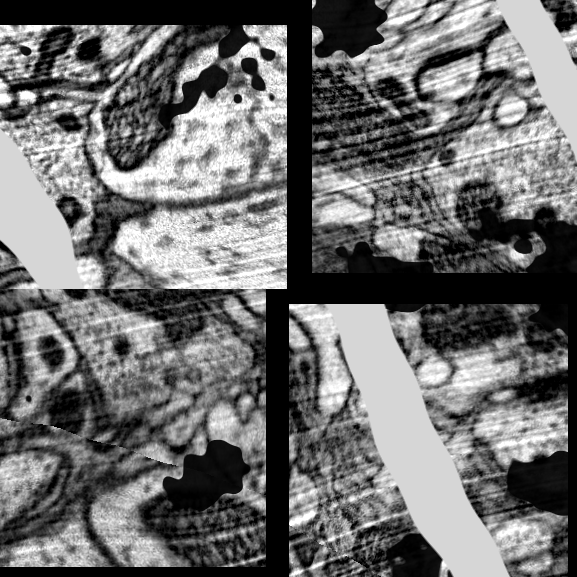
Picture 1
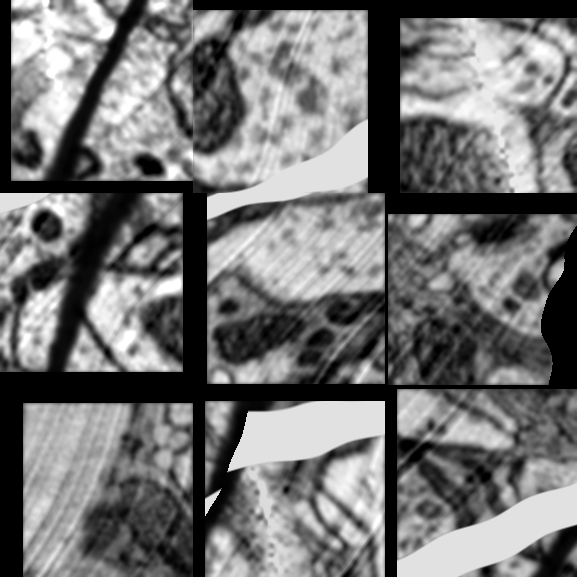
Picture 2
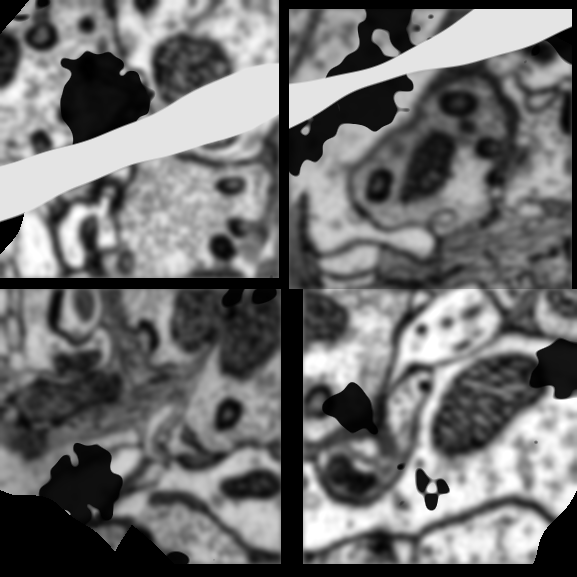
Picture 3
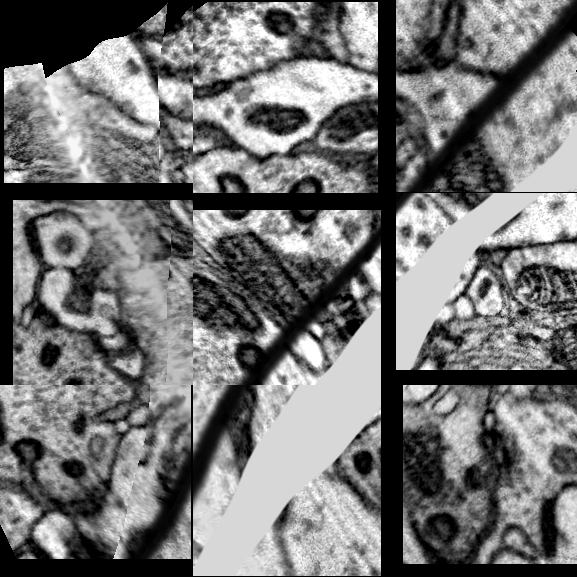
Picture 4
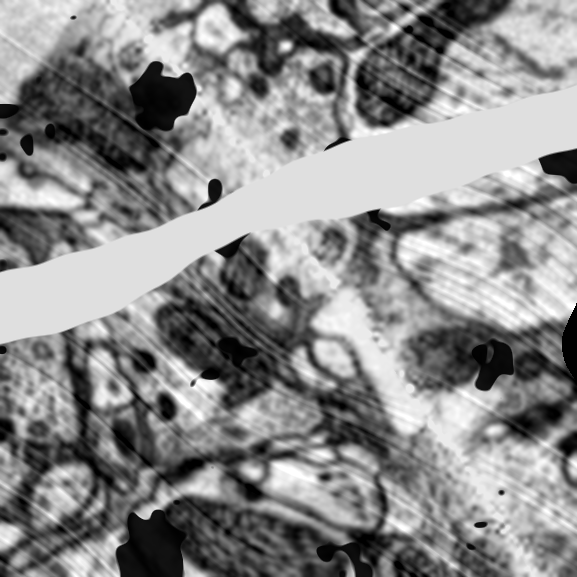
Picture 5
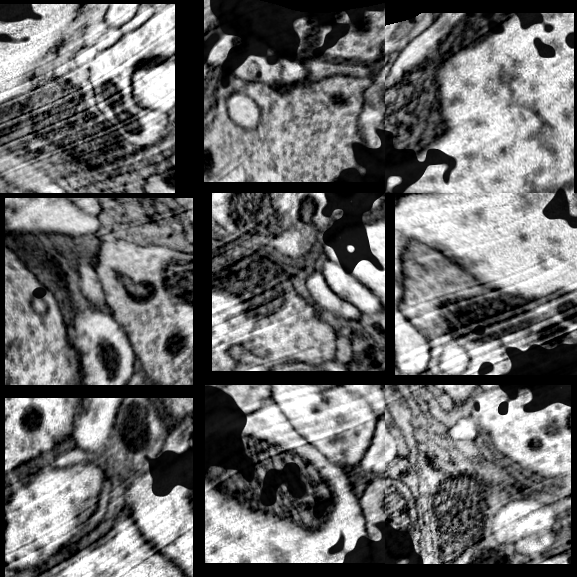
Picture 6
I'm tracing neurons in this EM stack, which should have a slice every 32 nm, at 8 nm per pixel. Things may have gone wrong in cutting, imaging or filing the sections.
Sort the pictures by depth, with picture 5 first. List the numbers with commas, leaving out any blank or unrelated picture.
5, 1, 6, 2, 4, 3

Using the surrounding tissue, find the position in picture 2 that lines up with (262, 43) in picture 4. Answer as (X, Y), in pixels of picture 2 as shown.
(62, 201)

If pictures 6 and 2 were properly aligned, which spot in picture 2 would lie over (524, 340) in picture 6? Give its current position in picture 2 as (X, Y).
(285, 350)

